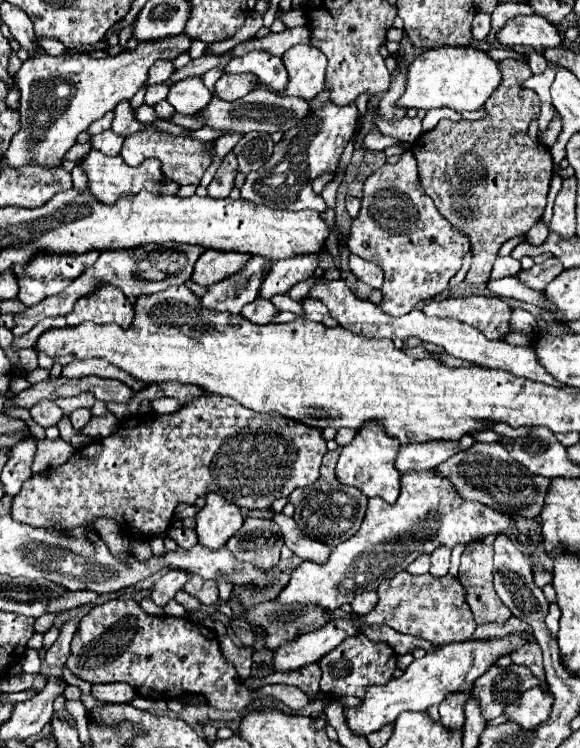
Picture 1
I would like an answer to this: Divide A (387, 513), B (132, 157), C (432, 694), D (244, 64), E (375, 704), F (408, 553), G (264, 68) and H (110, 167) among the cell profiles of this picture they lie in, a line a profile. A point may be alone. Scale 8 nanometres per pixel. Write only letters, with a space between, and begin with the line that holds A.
A F
B
C E
D G
H

